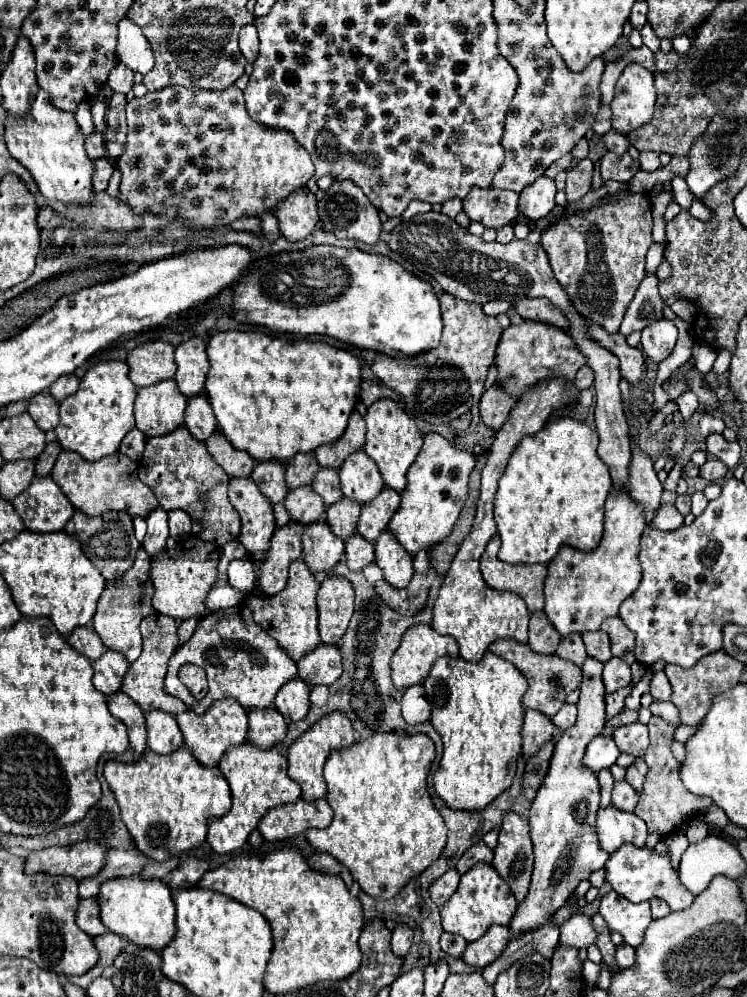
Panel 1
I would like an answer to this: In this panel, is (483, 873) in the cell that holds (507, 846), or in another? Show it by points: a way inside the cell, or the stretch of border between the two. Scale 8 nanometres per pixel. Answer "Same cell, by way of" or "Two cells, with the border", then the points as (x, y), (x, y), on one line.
Two cells, with the border (491, 864), (496, 869), (498, 876), (509, 884), (519, 903)

